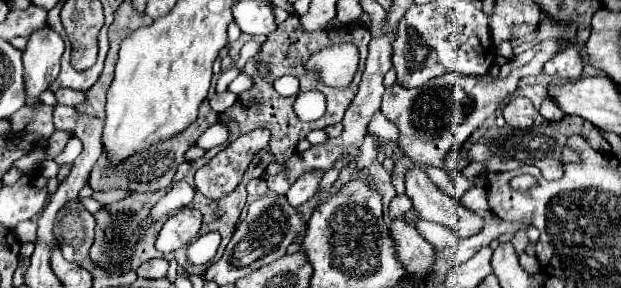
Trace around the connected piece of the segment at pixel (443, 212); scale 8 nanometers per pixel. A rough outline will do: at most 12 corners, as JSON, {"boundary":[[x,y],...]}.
{"boundary":[[420,166],[406,172],[406,194],[422,218],[458,238],[482,218],[456,206]]}

